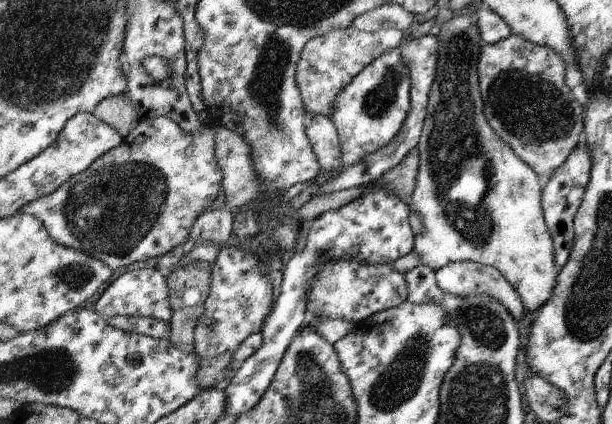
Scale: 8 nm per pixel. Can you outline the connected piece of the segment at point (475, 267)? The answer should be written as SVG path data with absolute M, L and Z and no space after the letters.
M460 261L435 270L435 278L444 293L456 297L490 295L506 307L512 319L518 323L524 313L520 295L494 267L473 261Z

